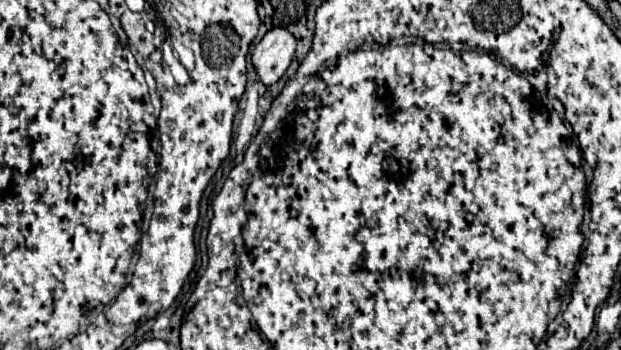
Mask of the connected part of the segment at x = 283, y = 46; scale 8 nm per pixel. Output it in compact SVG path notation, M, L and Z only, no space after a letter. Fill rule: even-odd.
M286 28L268 30L260 44L254 48L252 64L262 80L262 84L270 86L282 78L288 70L296 52L296 38Z

